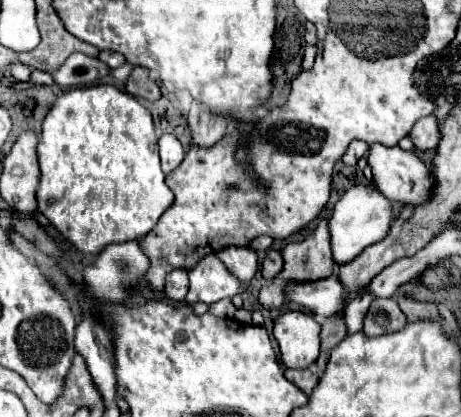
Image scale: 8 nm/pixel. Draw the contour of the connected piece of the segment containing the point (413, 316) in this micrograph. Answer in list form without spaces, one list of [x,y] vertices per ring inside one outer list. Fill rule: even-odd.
[[[398,298],[398,304],[402,308],[402,312],[406,314],[406,318],[410,322],[418,322],[418,320],[426,320],[432,322],[434,316],[442,316],[442,310],[436,304],[422,304],[422,302],[414,302],[408,298]]]

